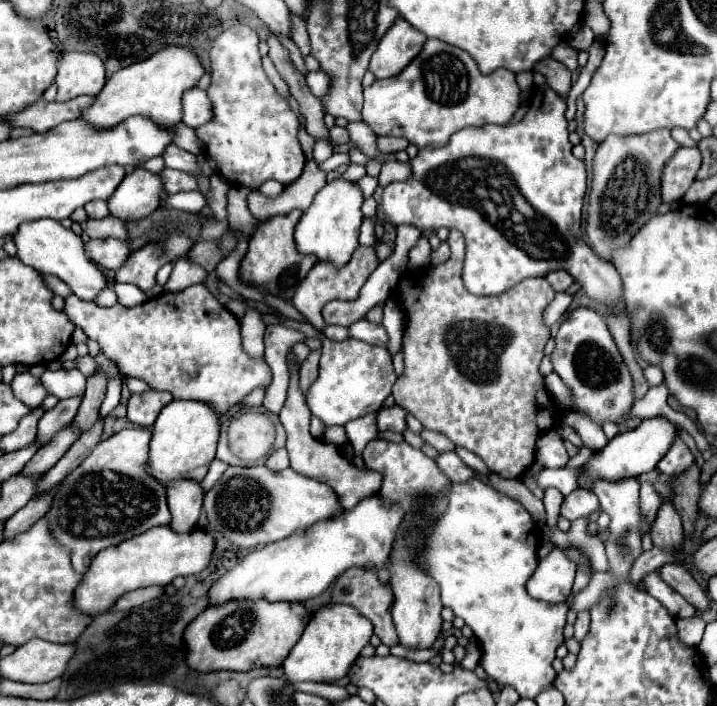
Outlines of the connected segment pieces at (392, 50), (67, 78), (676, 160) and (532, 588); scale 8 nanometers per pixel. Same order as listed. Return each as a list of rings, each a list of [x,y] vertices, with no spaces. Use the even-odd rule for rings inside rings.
[[[398,17],[378,43],[378,49],[370,59],[370,71],[376,79],[388,79],[398,75],[420,53],[424,41],[424,33]]]
[[[66,53],[58,63],[56,101],[68,101],[78,95],[98,95],[106,83],[104,63],[94,53]]]
[[[680,147],[676,155],[664,169],[662,175],[662,199],[664,203],[678,201],[684,197],[688,187],[694,183],[694,177],[700,169],[700,151],[698,147]]]
[[[556,547],[548,557],[540,559],[536,571],[528,579],[530,597],[546,603],[564,603],[572,593],[576,565],[566,557],[564,549]]]

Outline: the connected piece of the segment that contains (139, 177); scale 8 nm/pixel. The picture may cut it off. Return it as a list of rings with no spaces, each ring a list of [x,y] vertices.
[[[134,169],[114,191],[108,201],[108,207],[114,217],[128,223],[156,211],[160,207],[162,193],[164,183],[160,181],[160,173]]]

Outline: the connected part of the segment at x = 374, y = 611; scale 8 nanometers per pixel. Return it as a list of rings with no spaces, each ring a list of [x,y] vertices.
[[[348,569],[344,575],[338,577],[334,589],[332,589],[332,597],[330,603],[344,603],[344,605],[352,605],[356,607],[364,617],[368,617],[374,625],[374,633],[380,637],[380,641],[388,647],[398,645],[398,637],[396,637],[396,629],[390,617],[390,607],[394,603],[394,593],[390,583],[382,583],[376,575],[376,571],[370,569]]]

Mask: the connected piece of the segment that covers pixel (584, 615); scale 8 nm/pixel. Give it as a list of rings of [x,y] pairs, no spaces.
[[[582,611],[582,613],[578,613],[578,619],[574,623],[574,631],[576,631],[574,633],[574,639],[576,641],[582,641],[586,637],[588,629],[590,629],[590,613],[588,611]]]

